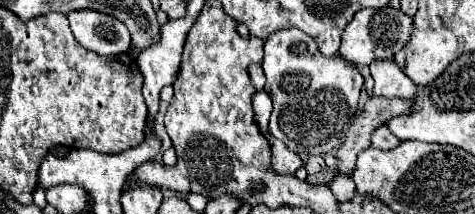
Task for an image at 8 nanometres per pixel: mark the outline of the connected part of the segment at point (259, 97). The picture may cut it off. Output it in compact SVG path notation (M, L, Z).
M256 92L252 96L252 108L254 108L254 120L260 126L262 134L268 134L268 118L272 112L272 100L264 92Z

